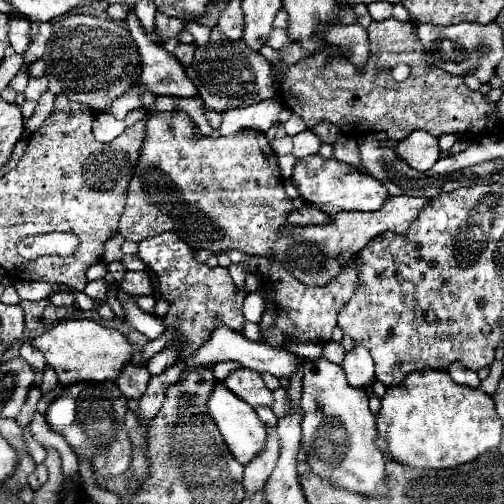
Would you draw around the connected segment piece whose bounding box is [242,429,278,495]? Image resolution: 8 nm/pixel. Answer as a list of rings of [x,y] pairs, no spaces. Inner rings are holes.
[[[268,429],[268,443],[266,449],[244,469],[244,491],[248,495],[258,493],[264,489],[274,465],[278,459],[278,431],[276,429]]]

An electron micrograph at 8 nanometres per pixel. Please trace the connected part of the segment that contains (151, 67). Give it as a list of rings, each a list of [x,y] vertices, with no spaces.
[[[134,13],[128,15],[126,27],[130,31],[130,37],[138,45],[138,55],[140,55],[138,83],[142,83],[154,95],[198,97],[198,89],[186,77],[182,65],[178,65],[178,61],[174,61],[174,55],[170,55],[164,47],[154,45],[146,37]]]

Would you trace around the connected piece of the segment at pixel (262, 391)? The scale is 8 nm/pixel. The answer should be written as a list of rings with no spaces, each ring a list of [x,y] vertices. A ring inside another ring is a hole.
[[[238,369],[234,371],[224,385],[238,395],[242,401],[246,401],[250,407],[270,407],[274,403],[272,391],[264,385],[262,377],[250,369]]]

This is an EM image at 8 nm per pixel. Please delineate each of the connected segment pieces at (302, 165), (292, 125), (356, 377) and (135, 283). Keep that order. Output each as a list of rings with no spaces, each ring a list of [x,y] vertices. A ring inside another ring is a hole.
[[[320,155],[298,159],[292,171],[292,183],[298,187],[300,197],[306,203],[320,207],[328,215],[338,211],[376,211],[388,197],[386,187],[372,175],[362,173],[352,165],[340,163],[336,159],[322,159]]]
[[[290,115],[290,119],[286,121],[286,123],[282,123],[284,125],[284,131],[286,131],[286,135],[298,135],[298,133],[302,133],[302,131],[306,131],[308,127],[306,127],[306,123],[298,117],[298,115]]]
[[[356,345],[352,351],[346,351],[346,357],[342,361],[342,369],[344,369],[350,385],[364,387],[366,383],[374,381],[374,361],[372,361],[366,347]]]
[[[128,271],[120,283],[120,289],[128,295],[150,295],[152,279],[148,279],[148,273],[144,271]]]

